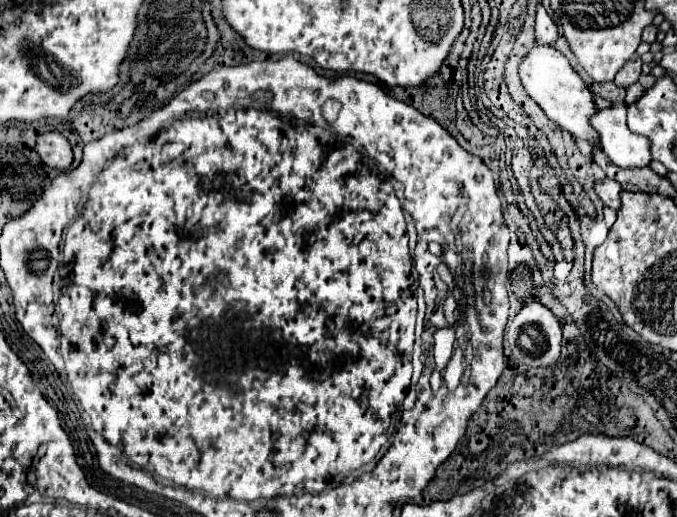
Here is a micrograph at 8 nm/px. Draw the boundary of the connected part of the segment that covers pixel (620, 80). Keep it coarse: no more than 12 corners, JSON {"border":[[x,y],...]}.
{"border":[[638,54],[618,70],[614,84],[628,88],[638,82],[642,58]]}

